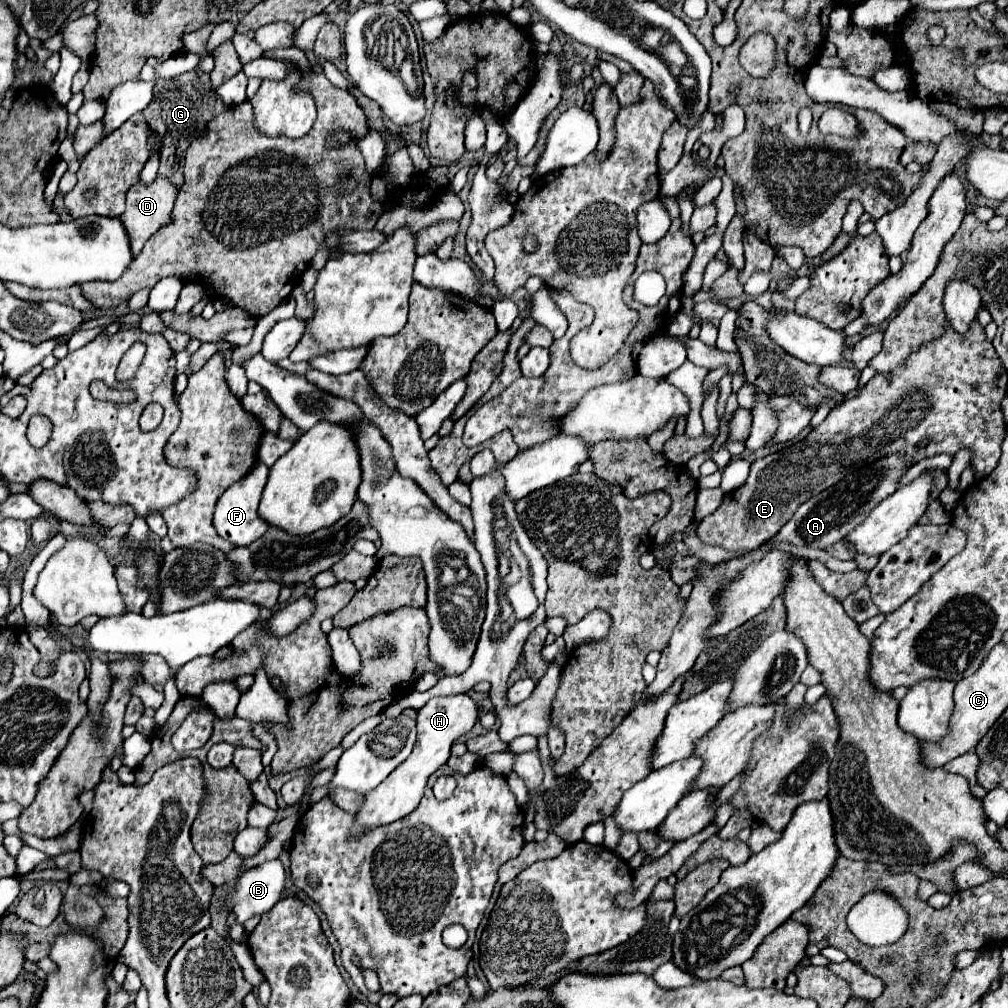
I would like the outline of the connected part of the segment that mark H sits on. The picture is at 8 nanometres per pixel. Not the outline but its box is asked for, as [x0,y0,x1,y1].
[354,693,480,835]

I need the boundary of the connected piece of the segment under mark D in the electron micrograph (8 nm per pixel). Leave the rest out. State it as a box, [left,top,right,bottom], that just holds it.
[122,175,178,255]

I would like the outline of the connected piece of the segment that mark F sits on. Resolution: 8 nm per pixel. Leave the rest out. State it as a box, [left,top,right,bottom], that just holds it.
[214,461,268,547]

